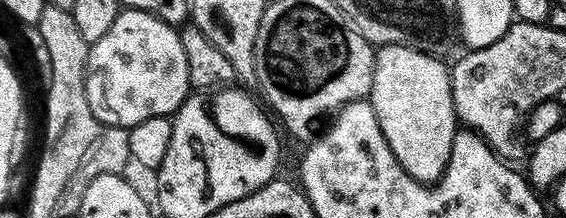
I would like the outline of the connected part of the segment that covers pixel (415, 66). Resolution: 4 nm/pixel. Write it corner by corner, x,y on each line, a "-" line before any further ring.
400,45
379,46
374,54
374,80
371,82
371,93
368,100
374,109
375,117
378,118
378,125
379,128
382,129
382,135
385,137
387,145
390,146
391,152
394,153
395,159
399,161
406,173
409,173
410,176
414,177
414,179
420,183
431,185
440,179
442,173
445,171
446,165
449,163
449,157
453,147
453,138
456,136
458,130
456,110
453,108
452,78
449,66
446,63
444,65
438,60
441,58
438,58
435,54

